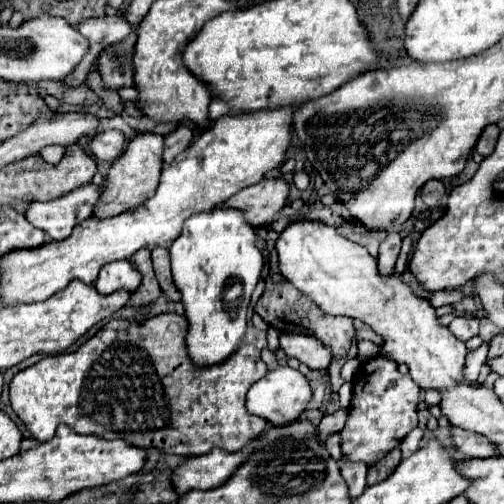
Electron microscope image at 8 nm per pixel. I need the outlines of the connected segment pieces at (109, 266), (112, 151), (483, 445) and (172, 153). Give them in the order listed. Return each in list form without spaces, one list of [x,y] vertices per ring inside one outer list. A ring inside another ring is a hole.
[[[118,261],[118,263],[106,263],[100,269],[100,275],[96,279],[96,289],[104,295],[112,293],[112,291],[136,291],[136,287],[140,285],[140,273],[134,269],[134,265],[130,261]]]
[[[102,131],[90,139],[90,151],[102,161],[116,161],[124,153],[126,137],[122,131]]]
[[[452,429],[454,445],[458,451],[464,451],[466,457],[498,457],[498,451],[484,439],[484,435],[476,435],[474,431],[464,429]]]
[[[180,125],[174,133],[164,137],[164,163],[172,163],[172,159],[180,153],[186,151],[188,145],[194,141],[194,131]]]

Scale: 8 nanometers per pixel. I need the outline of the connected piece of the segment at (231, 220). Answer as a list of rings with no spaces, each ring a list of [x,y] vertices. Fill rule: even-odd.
[[[218,205],[210,211],[192,213],[169,253],[174,283],[182,293],[188,317],[188,353],[196,365],[216,365],[242,345],[250,295],[264,267],[264,257],[256,247],[256,229],[246,223],[240,209]],[[236,283],[240,283],[240,295],[230,295],[226,289]]]

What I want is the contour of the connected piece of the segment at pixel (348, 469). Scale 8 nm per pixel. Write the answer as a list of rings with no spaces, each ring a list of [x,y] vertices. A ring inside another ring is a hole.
[[[340,459],[340,471],[348,483],[350,489],[350,497],[358,497],[362,495],[364,487],[366,487],[366,471],[368,467],[364,463],[348,463],[348,459]]]

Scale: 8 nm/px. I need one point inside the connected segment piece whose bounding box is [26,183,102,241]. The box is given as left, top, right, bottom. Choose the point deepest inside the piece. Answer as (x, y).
(56, 218)

